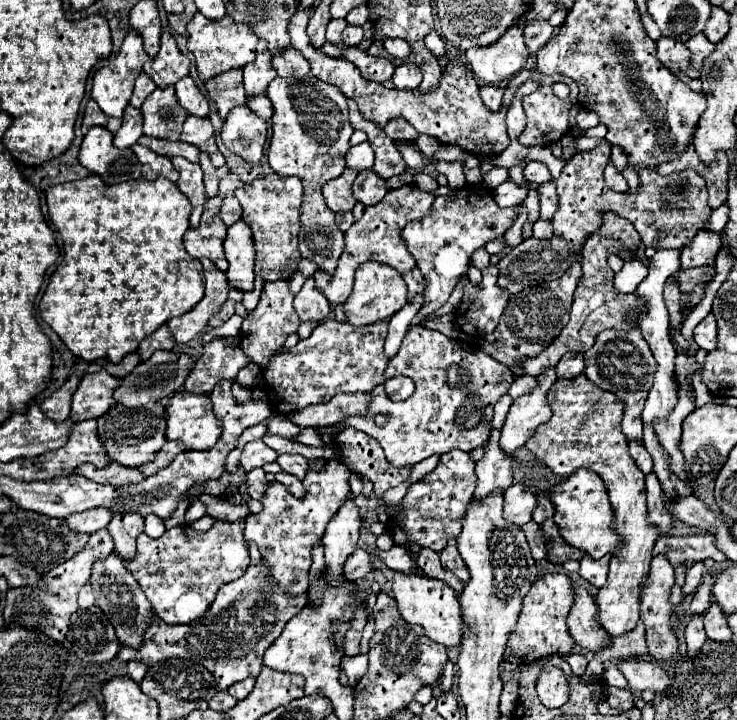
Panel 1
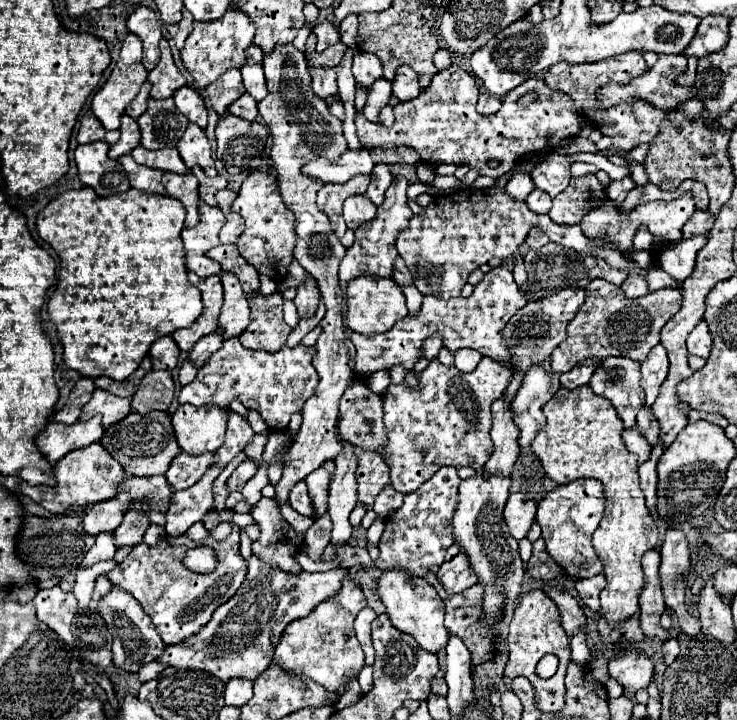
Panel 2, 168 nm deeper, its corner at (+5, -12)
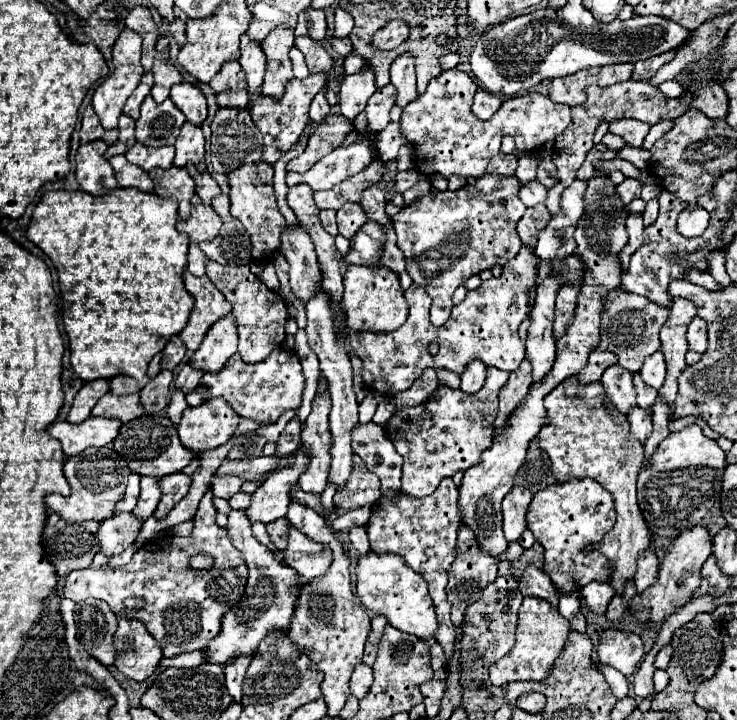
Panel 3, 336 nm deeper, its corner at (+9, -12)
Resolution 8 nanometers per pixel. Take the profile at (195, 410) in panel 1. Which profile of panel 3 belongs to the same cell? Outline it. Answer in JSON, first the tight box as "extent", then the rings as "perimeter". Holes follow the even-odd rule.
{"extent":[177,398,237,454],"perimeter":[[[215,398],[203,402],[197,408],[187,406],[177,426],[177,432],[181,444],[187,450],[203,454],[227,442],[229,436],[235,432],[237,422],[237,412],[223,398]]]}

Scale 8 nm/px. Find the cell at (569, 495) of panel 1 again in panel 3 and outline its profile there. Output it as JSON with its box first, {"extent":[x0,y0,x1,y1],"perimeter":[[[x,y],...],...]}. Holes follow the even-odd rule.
{"extent":[527,478,615,592],"perimeter":[[[575,478],[569,482],[553,484],[553,486],[539,490],[533,496],[533,502],[529,504],[529,512],[527,512],[527,528],[535,534],[537,542],[541,542],[545,548],[543,572],[553,580],[559,592],[575,592],[593,580],[609,582],[611,570],[609,570],[607,558],[599,550],[591,550],[591,552],[583,552],[583,550],[589,544],[597,544],[603,538],[603,534],[609,532],[609,528],[613,528],[613,524],[615,524],[615,508],[613,508],[611,494],[599,482],[591,478],[583,478],[583,480]]]}

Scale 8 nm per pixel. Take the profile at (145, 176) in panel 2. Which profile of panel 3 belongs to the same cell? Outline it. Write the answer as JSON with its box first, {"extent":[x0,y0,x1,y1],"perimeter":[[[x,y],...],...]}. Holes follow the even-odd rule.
{"extent":[109,154,153,192],"perimeter":[[[123,154],[113,156],[109,162],[115,170],[115,178],[117,178],[119,186],[123,186],[123,188],[135,186],[143,192],[153,192],[153,180],[149,178],[149,174],[143,168],[139,168],[135,164],[129,164],[129,160]]]}

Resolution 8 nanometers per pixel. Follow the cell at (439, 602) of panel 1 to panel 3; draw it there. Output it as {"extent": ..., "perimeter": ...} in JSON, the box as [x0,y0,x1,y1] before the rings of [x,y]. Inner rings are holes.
{"extent":[357,552,439,640],"perimeter":[[[369,552],[359,558],[357,596],[361,598],[365,608],[369,608],[375,614],[383,614],[393,628],[403,630],[407,634],[415,634],[421,640],[433,638],[439,628],[435,606],[431,604],[427,592],[427,582],[415,570],[411,570],[405,564],[405,560],[397,554]]]}

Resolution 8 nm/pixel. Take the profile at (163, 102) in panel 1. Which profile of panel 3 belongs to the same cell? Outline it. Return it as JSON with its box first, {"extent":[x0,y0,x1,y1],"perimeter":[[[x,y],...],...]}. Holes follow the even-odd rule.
{"extent":[135,96,183,148],"perimeter":[[[147,96],[141,104],[141,116],[135,124],[137,142],[155,148],[173,146],[183,122],[183,112],[169,98],[157,104],[151,96]]]}

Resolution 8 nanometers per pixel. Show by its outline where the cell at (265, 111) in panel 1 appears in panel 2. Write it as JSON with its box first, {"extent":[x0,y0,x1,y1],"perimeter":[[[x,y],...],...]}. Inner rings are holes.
{"extent":[227,94,257,120],"perimeter":[[[243,94],[239,100],[235,100],[235,104],[231,104],[231,108],[227,108],[227,112],[235,114],[235,116],[241,116],[245,120],[255,120],[257,118],[257,102],[253,96],[249,94]]]}

